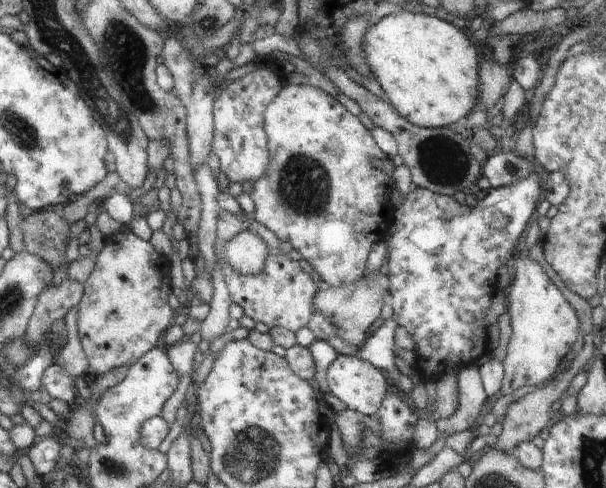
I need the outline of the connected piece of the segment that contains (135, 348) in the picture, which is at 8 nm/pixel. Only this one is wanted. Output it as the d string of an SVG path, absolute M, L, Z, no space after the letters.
M127 224L109 236L110 245L106 245L97 256L94 269L89 278L82 284L84 294L79 302L77 312L77 332L83 345L83 353L87 356L88 371L103 375L113 368L129 367L139 358L150 353L151 348L159 342L159 336L169 328L173 320L173 310L167 302L171 294L169 282L168 256L158 254L150 244L127 230Z

